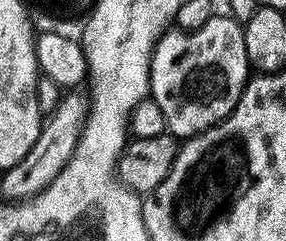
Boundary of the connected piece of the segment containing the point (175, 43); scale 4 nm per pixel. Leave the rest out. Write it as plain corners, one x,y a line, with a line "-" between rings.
212,17
201,27
169,31
165,36
162,34
153,46
152,54
149,57
149,95
153,102
159,105
159,109
163,113
168,134
174,137
197,135
201,131
206,131
208,127
213,127
215,124
221,122
221,120
227,118
227,116
235,109
237,102
241,99
241,95
245,92
245,84
248,83
251,78
251,64
247,57
247,45
245,44
245,33
242,24
238,23
237,20
232,17
224,18
225,19

